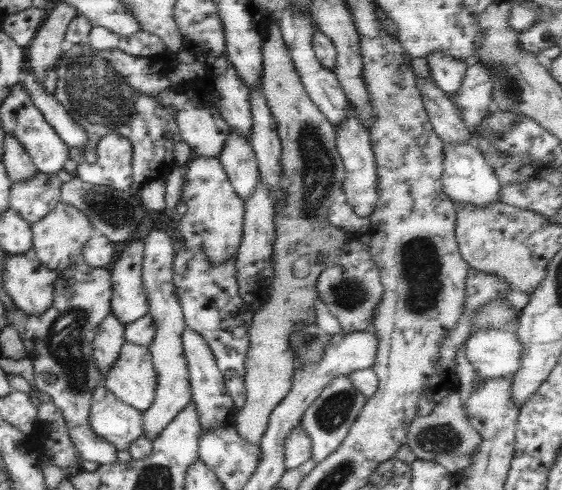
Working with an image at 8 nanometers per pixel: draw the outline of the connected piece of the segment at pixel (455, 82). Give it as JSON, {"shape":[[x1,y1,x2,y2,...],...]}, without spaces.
{"shape":[[434,50,425,57,428,60,432,81,447,95,457,92,469,63,453,58,444,50]]}

